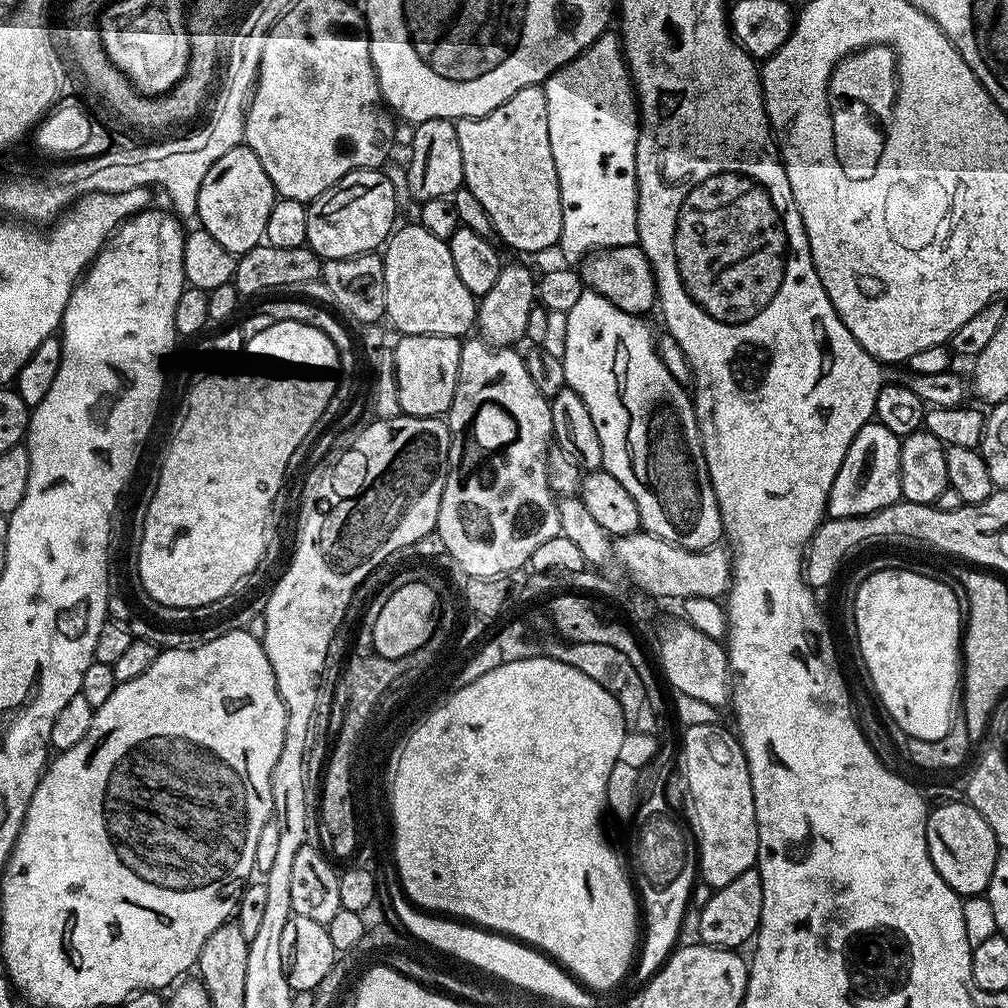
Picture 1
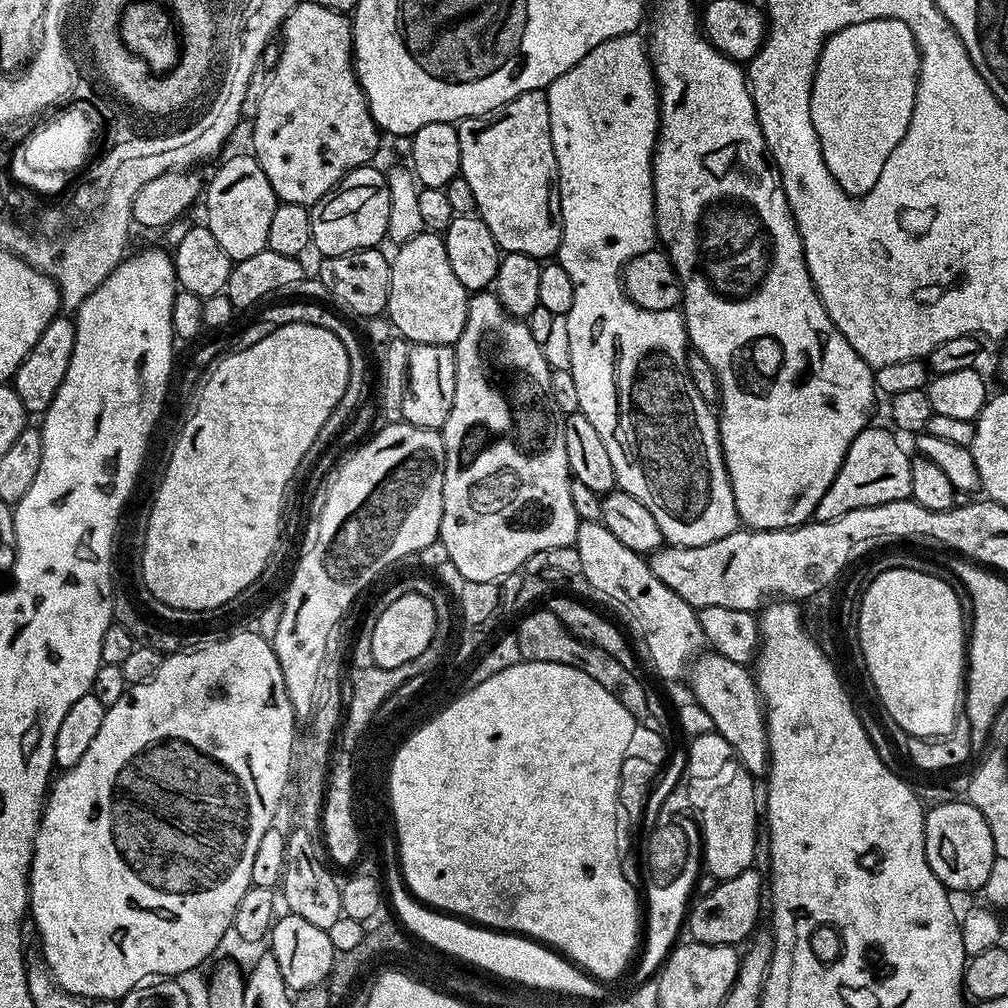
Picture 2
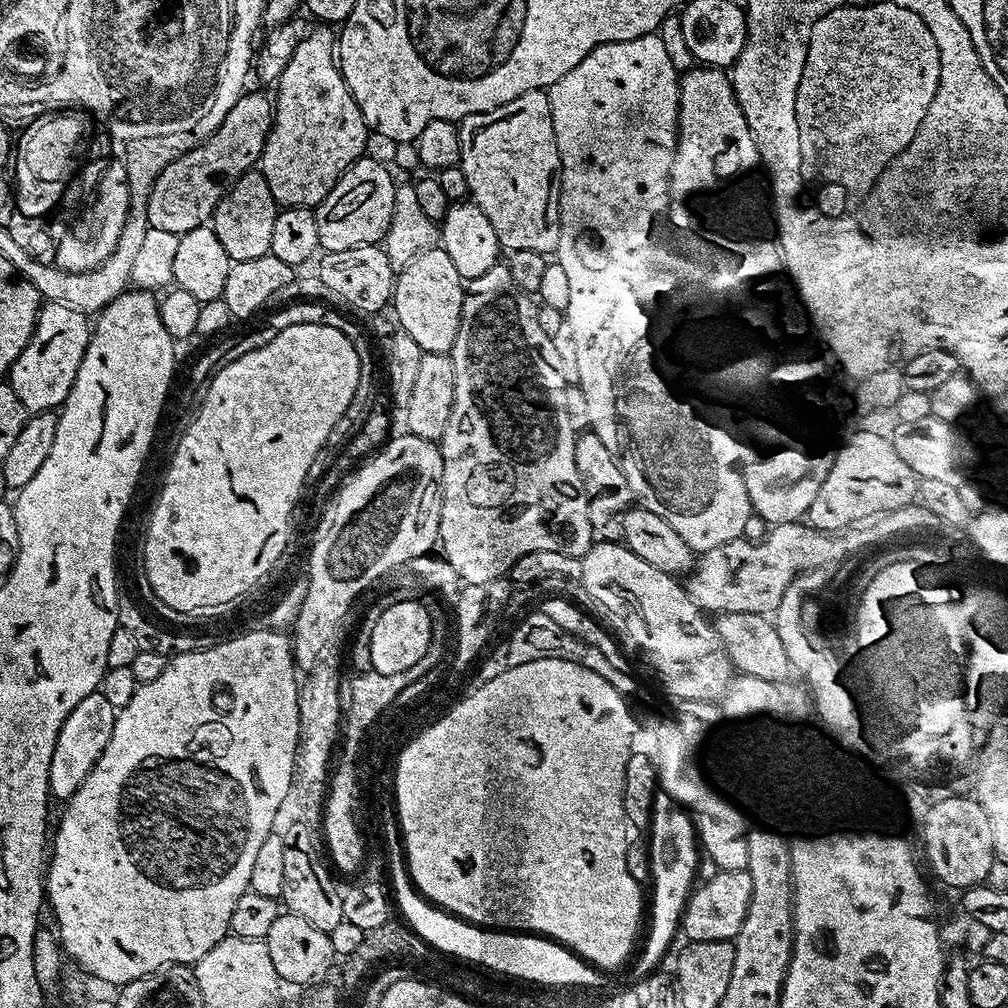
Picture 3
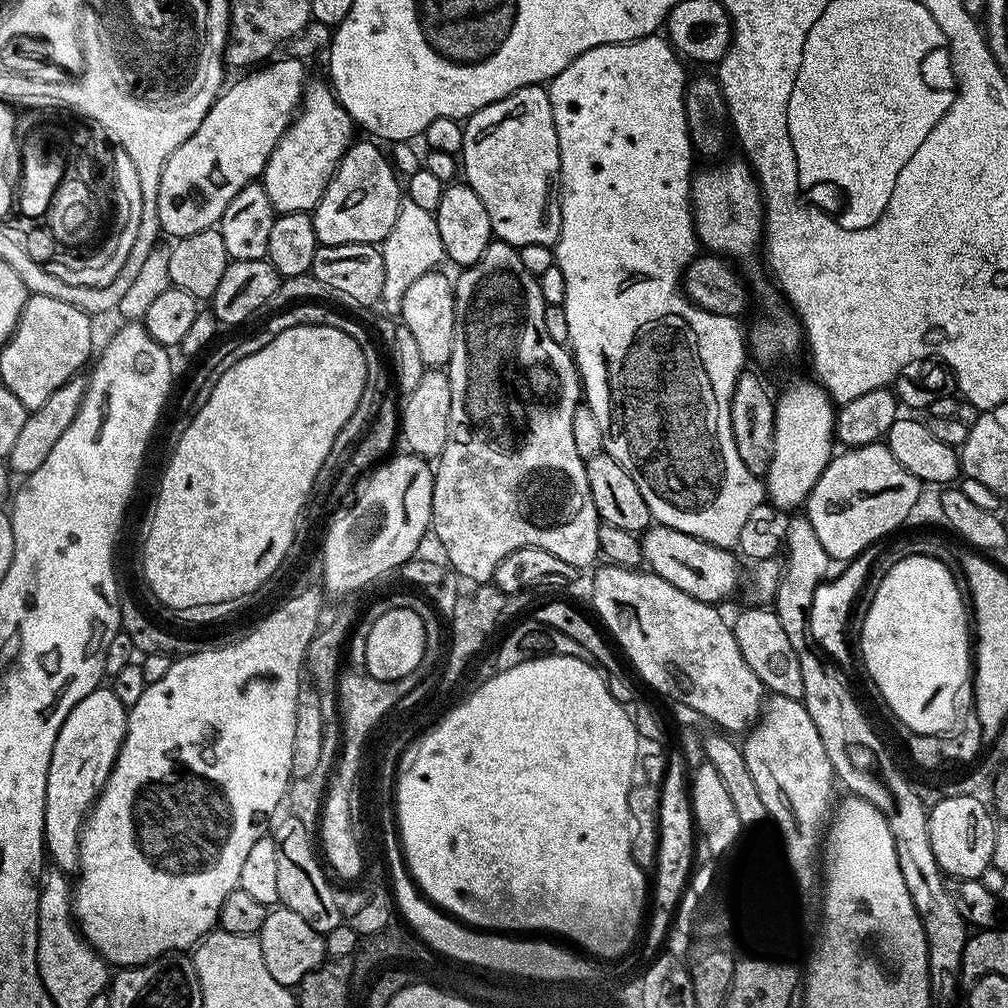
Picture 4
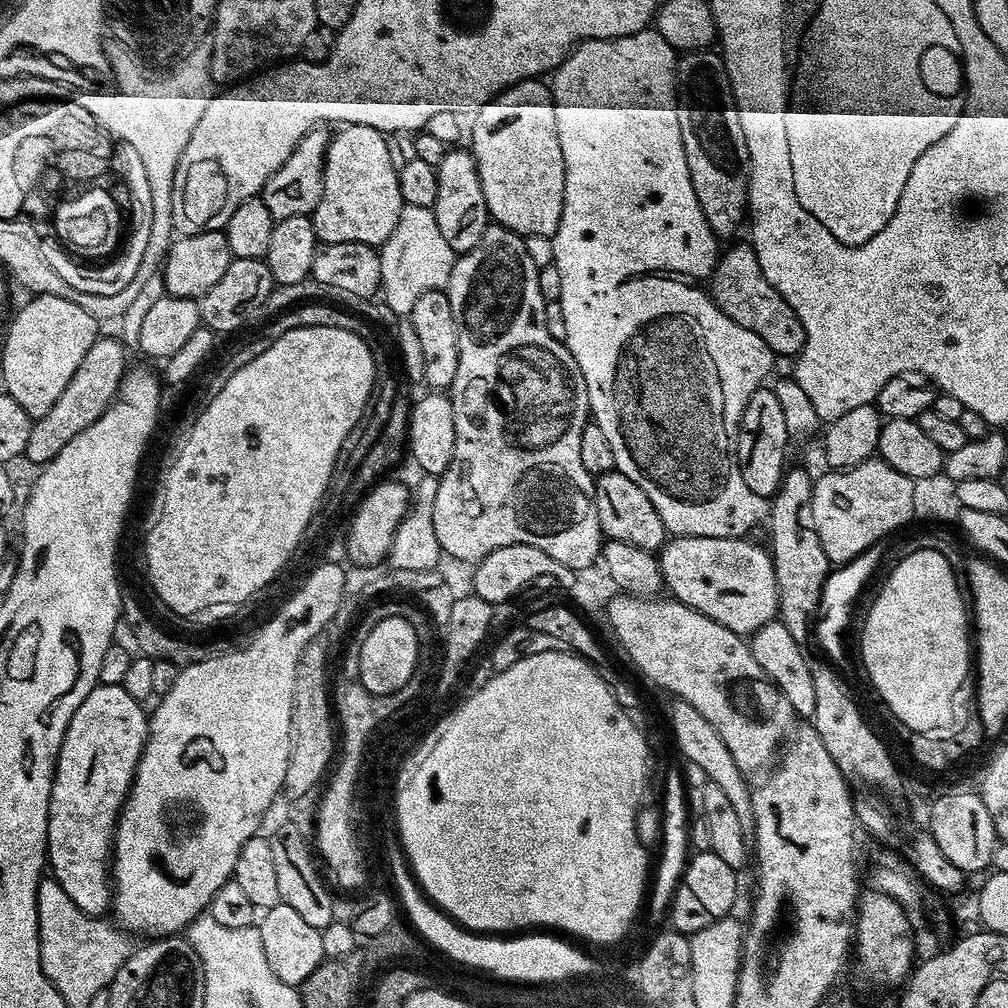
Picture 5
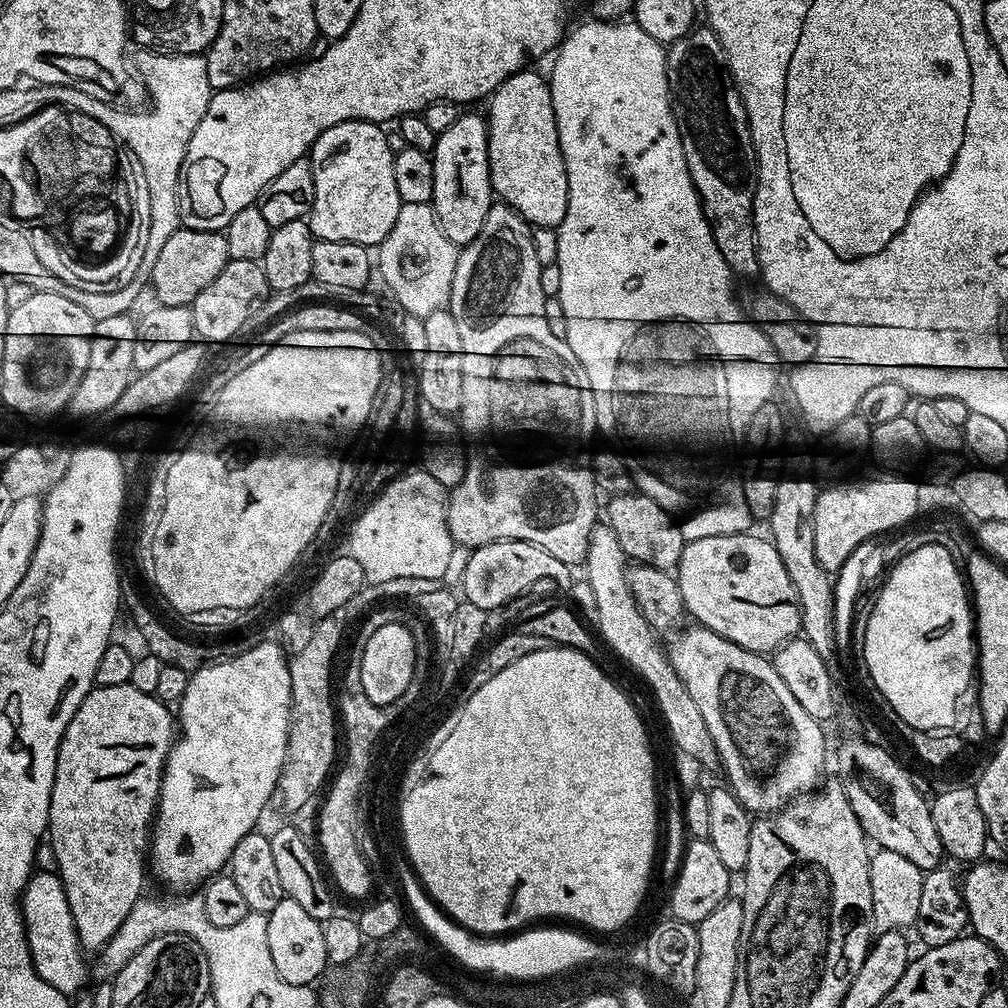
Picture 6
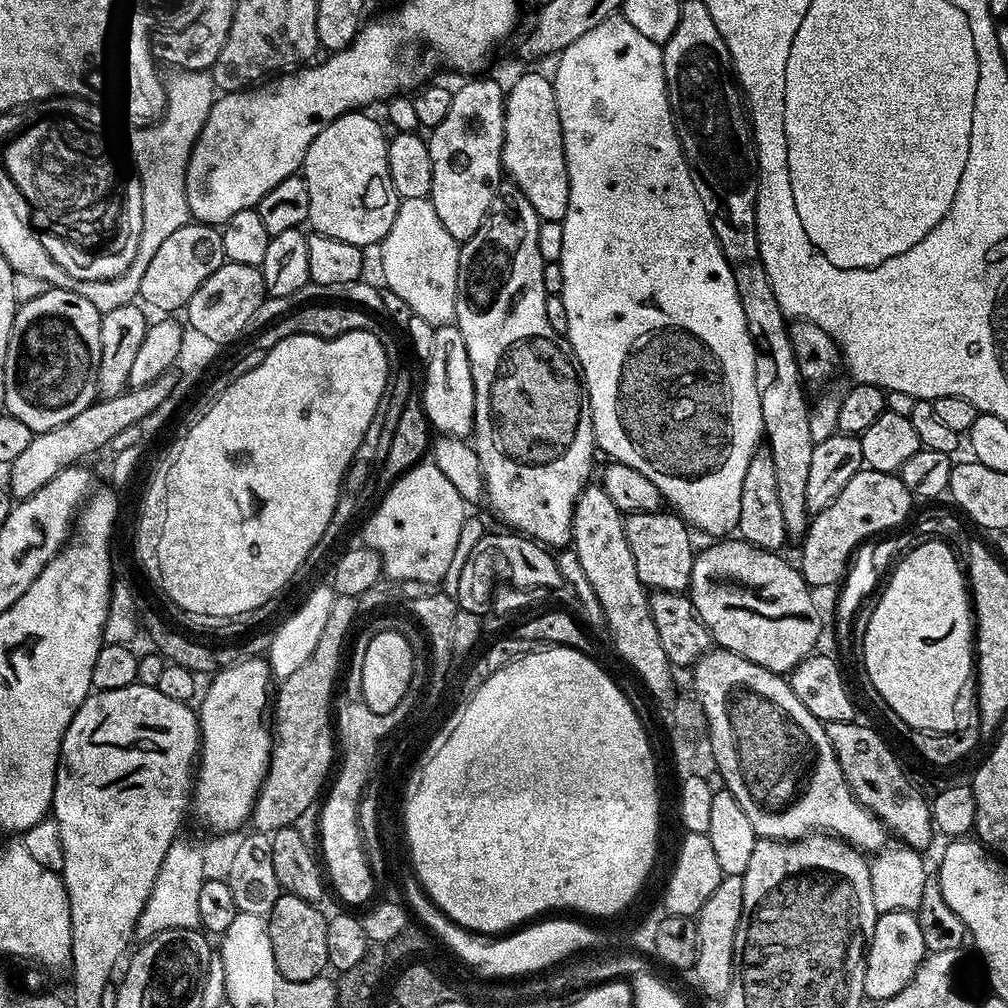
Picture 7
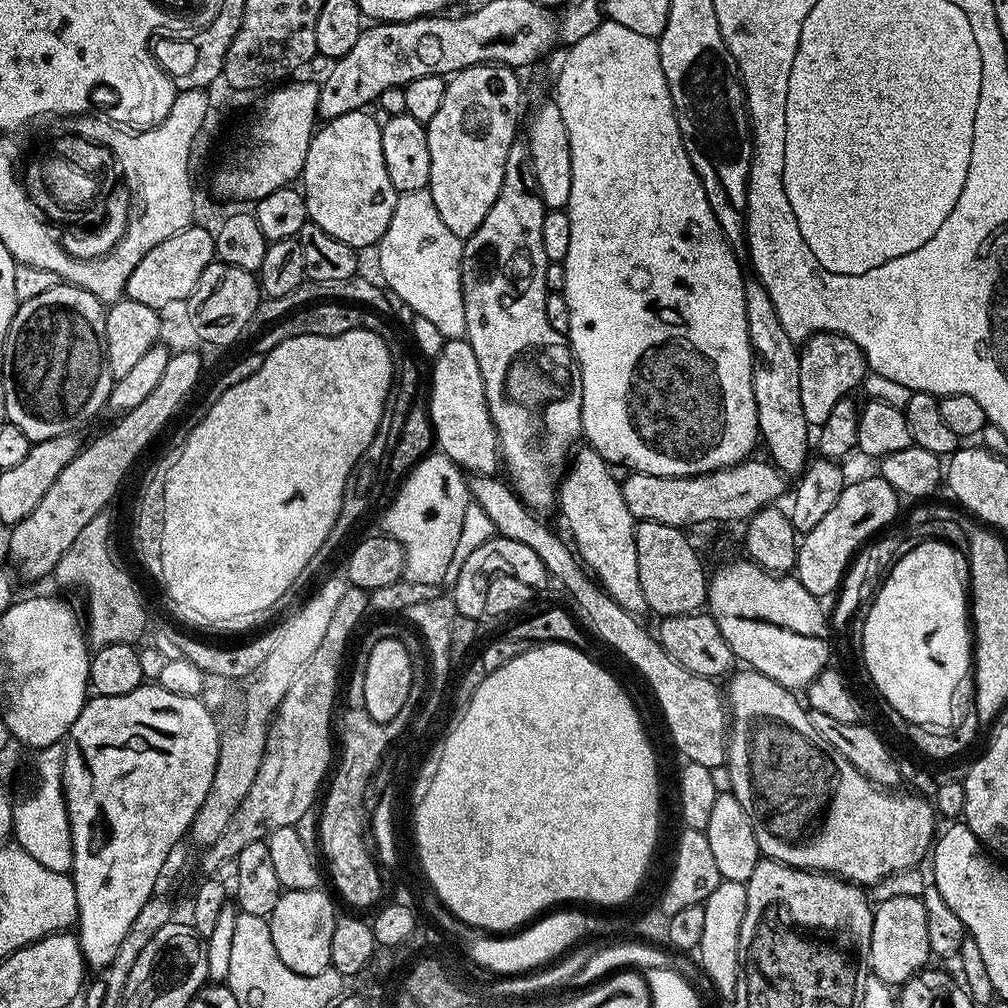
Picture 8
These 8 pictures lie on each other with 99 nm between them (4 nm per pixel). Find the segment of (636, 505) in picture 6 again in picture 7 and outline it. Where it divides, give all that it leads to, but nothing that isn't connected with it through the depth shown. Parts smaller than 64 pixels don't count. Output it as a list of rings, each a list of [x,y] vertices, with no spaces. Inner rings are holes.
[[[675,511],[629,512],[624,518],[624,529],[630,542],[630,550],[634,554],[634,562],[638,566],[638,578],[645,588],[657,593],[683,593],[691,585],[693,533]]]

